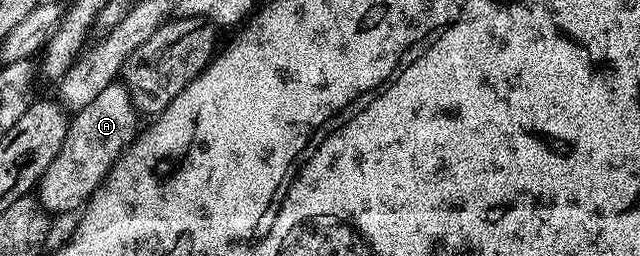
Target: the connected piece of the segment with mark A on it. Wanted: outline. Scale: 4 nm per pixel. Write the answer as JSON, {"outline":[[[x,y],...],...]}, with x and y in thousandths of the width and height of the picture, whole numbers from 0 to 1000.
{"outline":[[[186,320],[164,336],[164,352],[158,352],[145,398],[139,398],[139,414],[109,457],[102,555],[89,617],[77,633],[77,664],[70,664],[58,723],[58,777],[75,832],[122,832],[134,801],[173,676],[186,613],[205,574],[214,527],[211,465],[211,418],[197,344]]]}

